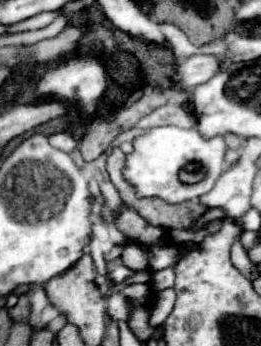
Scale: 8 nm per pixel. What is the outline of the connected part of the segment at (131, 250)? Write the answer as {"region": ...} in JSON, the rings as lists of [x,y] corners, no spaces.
{"region":[[[136,244],[125,246],[121,256],[123,264],[134,271],[142,271],[147,268],[148,253]]]}

